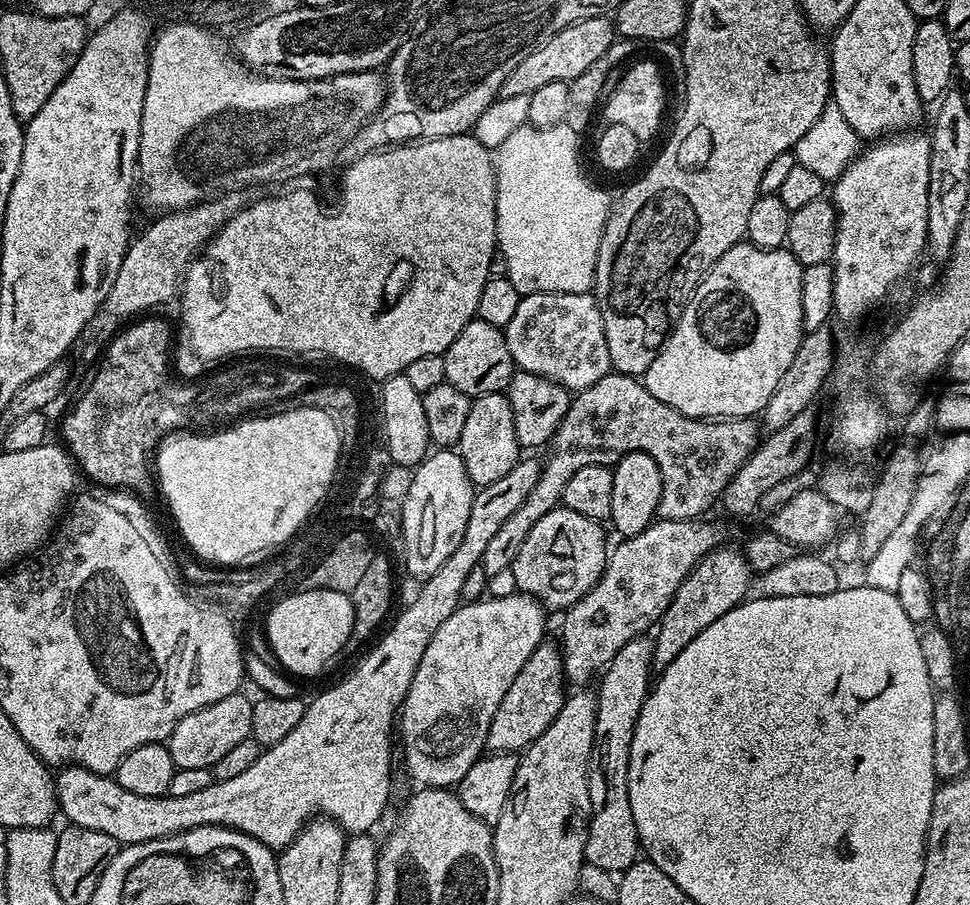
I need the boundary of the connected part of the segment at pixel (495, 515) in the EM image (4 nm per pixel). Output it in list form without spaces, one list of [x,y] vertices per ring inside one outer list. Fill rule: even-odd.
[[[522,458],[503,478],[498,478],[498,482],[490,482],[490,486],[479,489],[473,495],[472,505],[470,506],[470,518],[466,521],[466,534],[462,534],[462,542],[458,542],[458,550],[454,550],[454,554],[450,554],[450,558],[446,558],[446,562],[442,562],[442,566],[438,566],[438,570],[434,570],[434,574],[430,574],[417,587],[414,602],[401,607],[399,609],[401,611],[400,613],[398,613],[399,611],[395,613],[395,616],[397,615],[396,621],[394,621],[394,616],[391,623],[387,625],[387,628],[389,627],[388,633],[384,637],[381,635],[371,645],[371,648],[373,647],[372,653],[345,680],[338,681],[333,688],[328,688],[321,696],[314,697],[312,704],[310,700],[310,703],[305,707],[302,714],[302,722],[298,722],[298,726],[294,726],[294,730],[290,730],[290,734],[286,734],[286,738],[282,738],[282,742],[267,745],[261,751],[258,762],[254,762],[254,766],[250,766],[245,772],[238,774],[238,778],[213,780],[210,786],[206,786],[206,790],[197,790],[194,794],[182,794],[181,796],[169,796],[167,794],[162,796],[143,796],[142,794],[130,794],[130,790],[122,790],[122,786],[118,786],[118,782],[112,776],[99,776],[98,773],[91,772],[88,768],[81,768],[79,766],[64,766],[55,773],[54,779],[56,782],[56,803],[62,816],[65,816],[65,821],[68,824],[77,824],[90,830],[102,830],[102,834],[110,834],[110,838],[117,840],[121,846],[141,844],[142,842],[150,842],[151,840],[161,840],[167,836],[185,832],[191,828],[201,828],[207,824],[216,824],[219,828],[233,828],[234,830],[238,830],[242,834],[246,834],[250,838],[262,842],[267,848],[282,850],[303,830],[304,825],[309,820],[319,816],[333,820],[335,824],[339,824],[345,833],[348,834],[371,833],[373,831],[372,827],[379,822],[380,815],[383,814],[384,807],[388,804],[388,794],[392,790],[392,738],[394,742],[394,725],[397,723],[398,713],[404,703],[406,694],[410,690],[410,682],[414,682],[414,670],[418,670],[418,662],[422,662],[422,654],[426,654],[426,646],[430,642],[430,638],[434,638],[434,630],[438,630],[438,626],[442,626],[442,622],[446,622],[446,618],[450,618],[450,614],[454,614],[454,610],[460,607],[462,603],[462,586],[465,584],[470,570],[474,566],[480,565],[482,554],[486,554],[486,546],[491,541],[492,536],[506,522],[506,518],[510,518],[510,514],[514,514],[514,510],[518,510],[518,506],[522,502],[526,502],[530,490],[534,490],[534,482],[538,482],[541,467],[542,464],[539,459],[528,460],[528,458]]]

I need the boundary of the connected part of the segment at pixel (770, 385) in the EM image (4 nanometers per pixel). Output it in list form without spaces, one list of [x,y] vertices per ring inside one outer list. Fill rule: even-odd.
[[[747,242],[734,245],[714,266],[704,273],[703,280],[692,290],[692,295],[688,297],[683,305],[684,313],[679,313],[674,327],[669,331],[668,339],[657,352],[654,362],[644,371],[642,383],[666,406],[678,410],[687,416],[697,418],[752,418],[757,414],[763,413],[764,408],[770,402],[770,394],[774,394],[778,382],[782,379],[782,374],[790,367],[790,362],[794,362],[794,354],[798,354],[798,346],[804,339],[806,333],[802,322],[802,274],[803,267],[794,258],[794,254],[789,252],[787,247],[763,249]]]

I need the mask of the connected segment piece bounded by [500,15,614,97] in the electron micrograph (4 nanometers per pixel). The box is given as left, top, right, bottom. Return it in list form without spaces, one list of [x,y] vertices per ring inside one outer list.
[[[607,15],[591,16],[585,20],[574,22],[562,30],[555,32],[549,40],[545,40],[540,47],[526,54],[514,70],[506,78],[500,88],[500,96],[526,96],[532,95],[534,90],[546,86],[549,82],[571,82],[590,66],[590,62],[602,58],[614,39],[614,24]]]

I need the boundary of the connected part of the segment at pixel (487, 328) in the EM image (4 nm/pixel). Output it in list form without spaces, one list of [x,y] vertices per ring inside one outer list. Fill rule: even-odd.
[[[478,318],[472,319],[450,342],[450,346],[443,354],[446,362],[446,381],[453,384],[462,394],[470,397],[485,396],[491,392],[504,392],[508,387],[508,381],[512,379],[514,365],[510,349],[506,344],[503,331],[490,322],[482,322]]]

